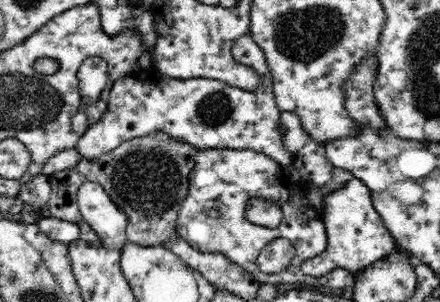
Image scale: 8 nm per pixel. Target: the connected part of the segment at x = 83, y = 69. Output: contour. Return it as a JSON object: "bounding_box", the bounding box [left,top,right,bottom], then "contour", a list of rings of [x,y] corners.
{"bounding_box":[77,56,109,103],"contour":[[[96,56],[83,59],[77,76],[83,103],[96,103],[109,79],[106,60]]]}

